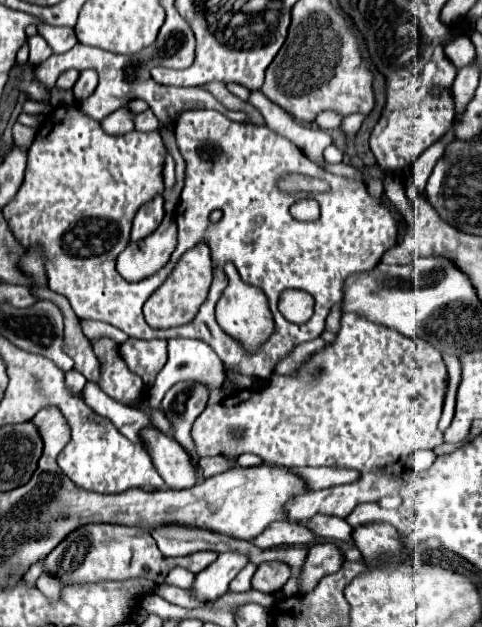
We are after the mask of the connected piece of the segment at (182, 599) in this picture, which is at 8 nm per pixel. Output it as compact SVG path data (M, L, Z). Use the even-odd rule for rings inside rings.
M160 584L154 590L158 596L162 596L166 602L170 604L178 604L184 608L196 608L196 606L204 606L204 602L194 602L194 598L190 598L190 590L180 590L176 586L168 586L168 584Z

